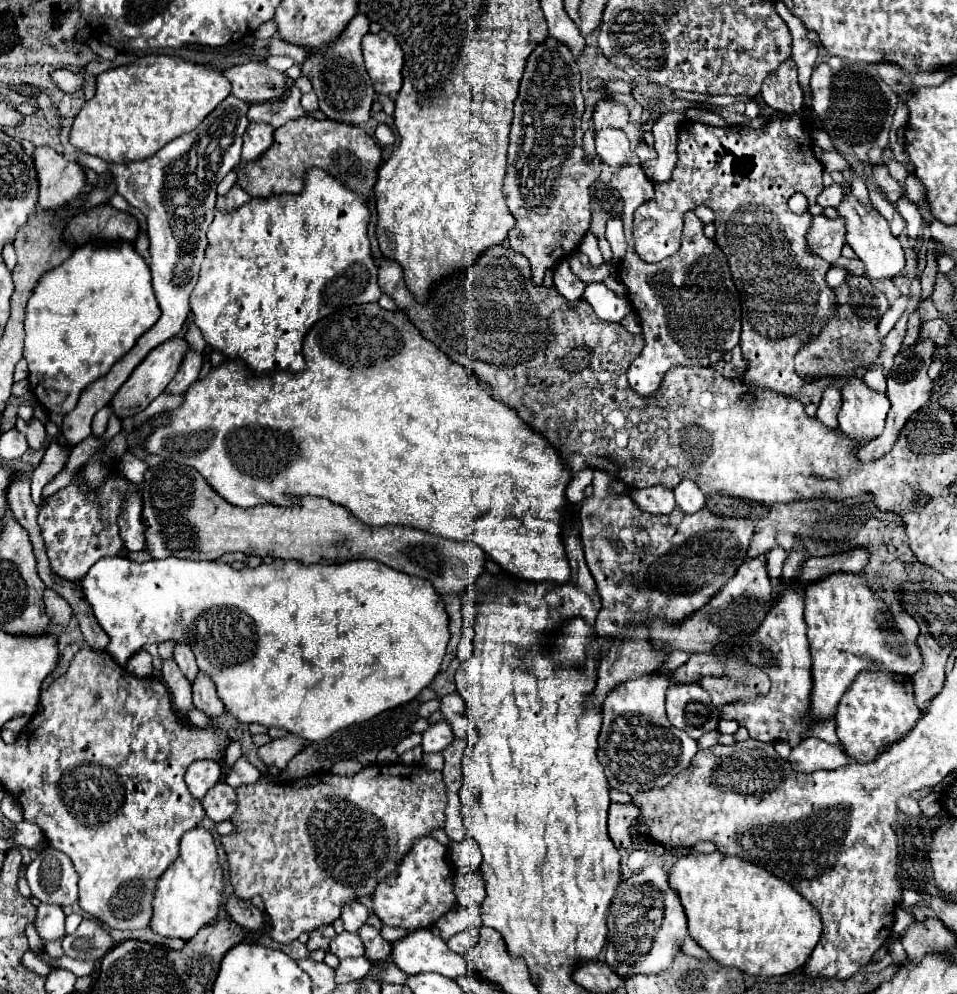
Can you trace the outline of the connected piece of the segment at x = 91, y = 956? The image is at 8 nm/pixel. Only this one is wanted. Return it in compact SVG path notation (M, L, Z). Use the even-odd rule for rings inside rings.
M84 919L72 935L66 935L62 941L62 949L68 957L78 961L98 961L108 949L114 947L112 935L102 929L100 921Z

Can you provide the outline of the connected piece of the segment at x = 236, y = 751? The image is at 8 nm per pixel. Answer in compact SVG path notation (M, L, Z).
M232 741L226 749L226 777L229 775L234 763L241 756L241 745L238 741Z

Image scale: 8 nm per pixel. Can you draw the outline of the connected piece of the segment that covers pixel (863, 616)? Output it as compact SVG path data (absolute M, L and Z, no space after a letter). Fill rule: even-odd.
M832 573L826 579L818 579L806 589L806 625L810 653L814 661L814 693L812 693L812 717L816 721L836 713L840 697L850 687L850 681L864 669L880 669L902 675L914 675L922 657L916 645L908 643L904 635L894 629L892 615L886 615L888 607L874 589L868 587L864 575ZM840 577L848 577L850 585L840 583Z

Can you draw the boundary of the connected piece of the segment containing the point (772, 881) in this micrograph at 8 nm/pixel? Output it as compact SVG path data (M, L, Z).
M720 853L682 855L670 867L668 881L670 887L678 893L682 907L686 909L690 937L700 947L704 947L712 959L716 959L726 967L738 967L748 975L762 975L762 977L786 975L808 961L814 945L820 939L822 923L818 911L790 883L738 857L726 857Z

